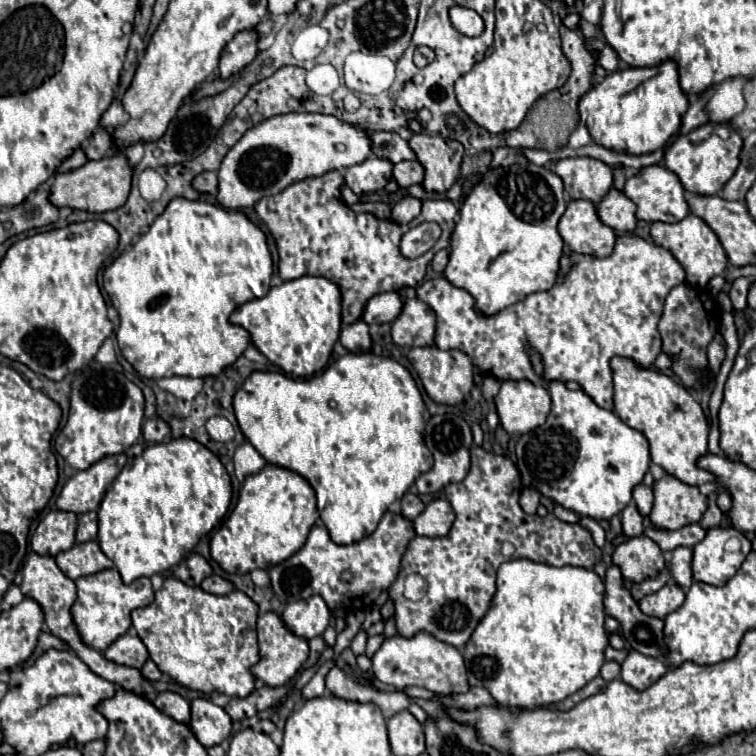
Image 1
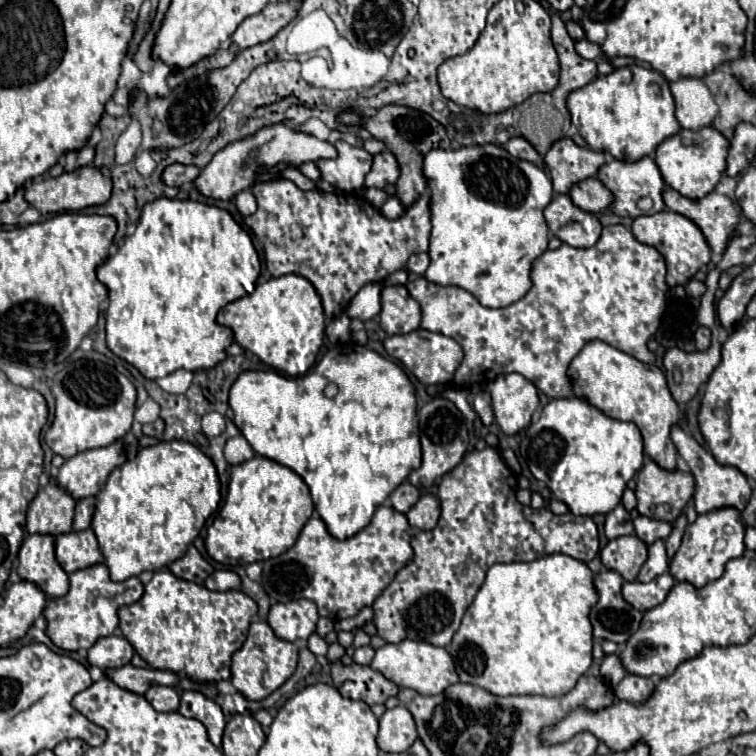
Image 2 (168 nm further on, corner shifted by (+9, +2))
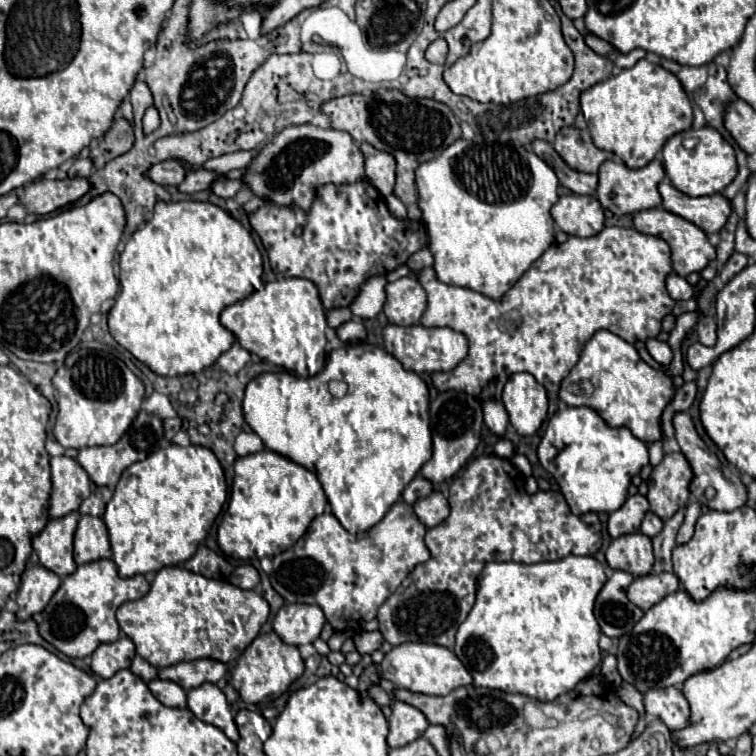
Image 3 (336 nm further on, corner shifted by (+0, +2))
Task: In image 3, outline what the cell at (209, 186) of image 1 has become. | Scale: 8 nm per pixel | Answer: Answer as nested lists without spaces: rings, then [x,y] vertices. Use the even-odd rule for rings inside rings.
[[[177,160],[157,162],[147,170],[147,176],[161,186],[177,186],[185,178],[187,170]]]

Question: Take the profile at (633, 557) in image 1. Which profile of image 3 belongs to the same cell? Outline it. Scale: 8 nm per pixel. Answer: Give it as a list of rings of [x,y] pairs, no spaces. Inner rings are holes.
[[[641,532],[623,534],[607,548],[607,564],[613,570],[625,570],[633,576],[645,576],[653,566],[651,538]]]

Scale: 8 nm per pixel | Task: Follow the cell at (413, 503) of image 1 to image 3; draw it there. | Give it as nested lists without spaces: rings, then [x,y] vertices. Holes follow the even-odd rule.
[[[417,474],[417,476],[407,484],[407,488],[403,490],[403,500],[405,500],[407,504],[413,504],[415,500],[429,496],[431,492],[433,492],[431,482],[427,482],[427,478],[423,478],[421,474]]]

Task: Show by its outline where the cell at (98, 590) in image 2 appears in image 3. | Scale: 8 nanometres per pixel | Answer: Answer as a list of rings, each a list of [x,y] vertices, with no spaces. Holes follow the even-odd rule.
[[[109,558],[81,564],[73,574],[63,578],[59,590],[41,612],[43,620],[39,624],[39,634],[69,658],[91,656],[99,644],[117,640],[119,624],[115,620],[115,610],[127,600],[143,598],[147,592],[149,582],[145,576],[121,578],[115,562]]]

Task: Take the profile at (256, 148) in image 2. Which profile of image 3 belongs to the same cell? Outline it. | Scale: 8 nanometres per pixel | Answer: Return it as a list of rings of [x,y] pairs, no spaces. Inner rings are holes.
[[[209,170],[187,172],[187,176],[183,178],[183,182],[177,186],[177,190],[185,192],[185,194],[195,194],[195,192],[201,192],[201,190],[209,188],[209,184],[213,180],[223,180],[223,176],[215,174],[215,172],[209,172]]]

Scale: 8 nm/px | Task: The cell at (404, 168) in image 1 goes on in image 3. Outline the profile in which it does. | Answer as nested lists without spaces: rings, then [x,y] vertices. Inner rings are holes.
[[[359,144],[365,158],[365,176],[383,194],[389,196],[395,184],[395,160],[391,154],[375,150],[371,144]]]

